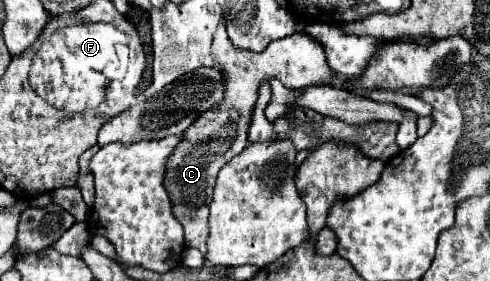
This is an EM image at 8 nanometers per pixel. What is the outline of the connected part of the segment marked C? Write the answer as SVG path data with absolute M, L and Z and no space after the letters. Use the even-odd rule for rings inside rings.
M220 24L212 42L212 54L216 56L216 68L220 68L226 76L226 96L222 104L202 112L190 128L182 134L180 144L172 150L166 160L164 172L164 188L172 202L172 214L184 226L186 244L192 248L200 248L206 252L208 240L208 212L212 202L212 188L216 184L216 176L220 168L230 162L236 154L240 154L248 142L248 124L250 114L254 110L258 98L258 86L268 82L270 76L278 78L288 88L306 88L318 84L330 84L336 72L328 66L324 46L312 40L304 32L296 32L292 36L274 40L262 52L246 52L236 48L226 34L226 28ZM232 90L232 92L230 92ZM186 208L186 210L184 210ZM198 208L198 210L190 210Z

